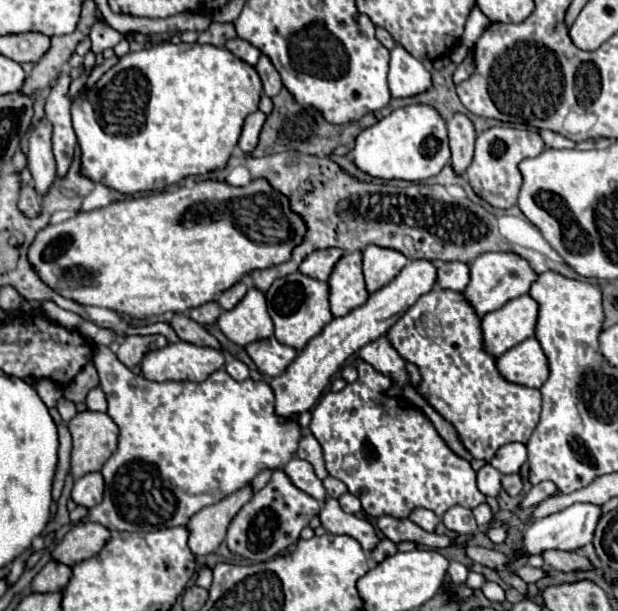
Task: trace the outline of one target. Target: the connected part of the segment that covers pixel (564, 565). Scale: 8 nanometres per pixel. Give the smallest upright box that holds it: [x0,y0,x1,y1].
[542,551,588,571]

